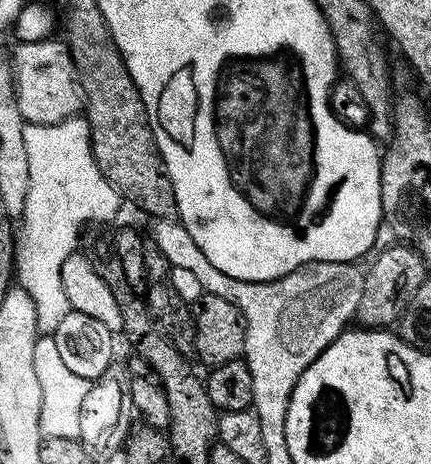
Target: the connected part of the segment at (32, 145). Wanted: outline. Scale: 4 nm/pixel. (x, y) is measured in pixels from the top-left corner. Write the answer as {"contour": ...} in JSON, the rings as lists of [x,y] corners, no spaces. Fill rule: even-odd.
{"contour":[[[71,116],[57,122],[54,126],[35,126],[27,125],[24,132],[24,144],[28,148],[28,200],[22,209],[20,225],[22,225],[22,234],[20,230],[20,241],[16,246],[16,282],[22,289],[28,292],[28,296],[32,296],[32,300],[36,304],[36,320],[38,321],[38,329],[42,332],[53,332],[60,324],[60,320],[64,320],[64,316],[70,313],[70,305],[68,304],[68,296],[64,296],[64,284],[62,283],[62,265],[64,260],[68,260],[68,256],[75,253],[80,246],[80,235],[91,224],[106,224],[109,218],[114,218],[118,214],[118,202],[120,203],[120,195],[116,188],[112,188],[112,184],[100,172],[100,168],[94,159],[94,153],[90,147],[90,125],[86,123],[85,117]]]}

